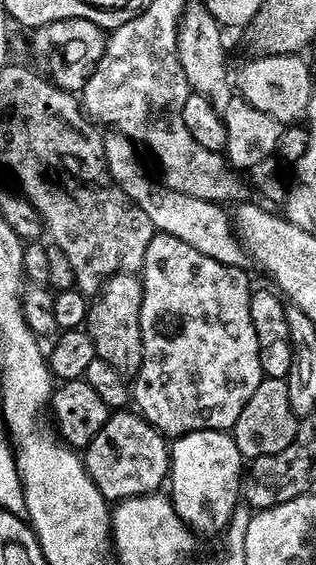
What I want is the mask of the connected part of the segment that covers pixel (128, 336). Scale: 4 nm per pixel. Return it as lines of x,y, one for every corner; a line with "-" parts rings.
139,274
110,275
87,308
86,330
94,341
97,359
106,361
106,365
118,369
118,373
125,377
135,377
142,365
140,306
143,292
144,284

